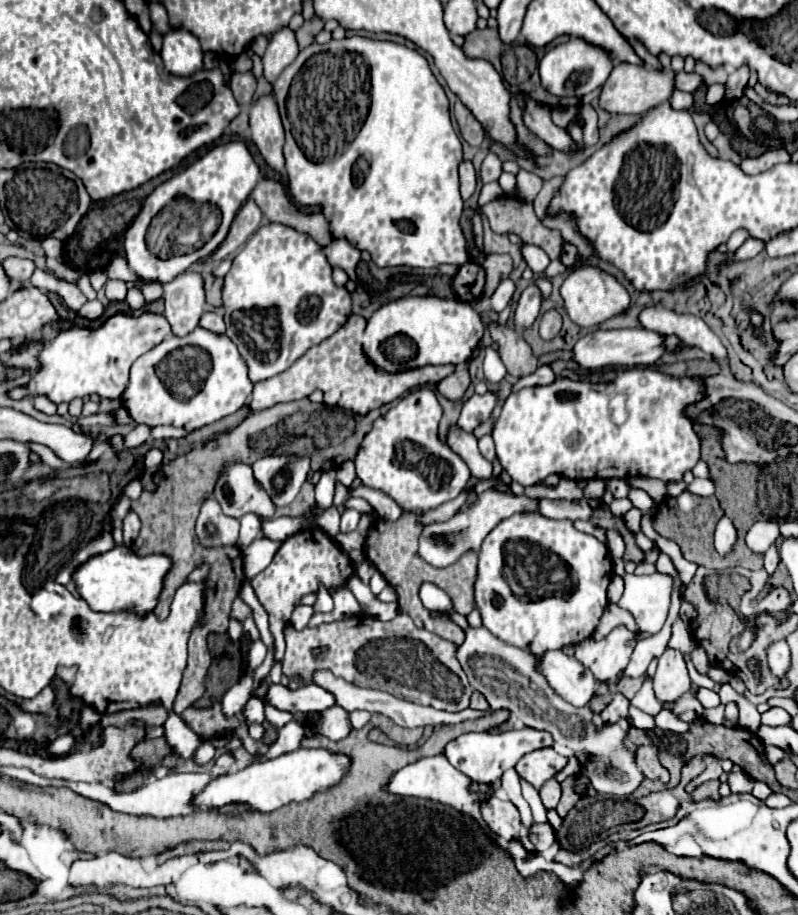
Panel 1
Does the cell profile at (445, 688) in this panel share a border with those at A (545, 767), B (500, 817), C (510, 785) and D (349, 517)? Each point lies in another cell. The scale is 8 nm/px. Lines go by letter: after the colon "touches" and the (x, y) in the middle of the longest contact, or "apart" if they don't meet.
A: apart
B: apart
C: apart
D: apart

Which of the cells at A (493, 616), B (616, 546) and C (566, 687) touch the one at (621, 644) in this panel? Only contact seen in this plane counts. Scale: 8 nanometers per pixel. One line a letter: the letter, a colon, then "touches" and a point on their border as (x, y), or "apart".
A: touches (582, 640)
B: apart
C: touches (587, 668)

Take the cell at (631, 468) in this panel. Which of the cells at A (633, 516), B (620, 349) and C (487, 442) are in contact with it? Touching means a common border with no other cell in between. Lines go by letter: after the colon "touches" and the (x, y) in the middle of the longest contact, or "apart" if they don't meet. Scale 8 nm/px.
A: apart
B: touches (637, 366)
C: touches (495, 445)

